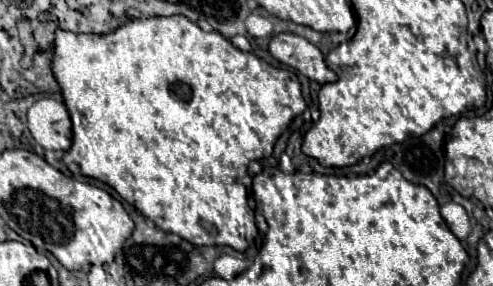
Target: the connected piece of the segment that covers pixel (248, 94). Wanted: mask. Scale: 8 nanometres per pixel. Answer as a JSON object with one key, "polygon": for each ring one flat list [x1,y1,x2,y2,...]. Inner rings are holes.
{"polygon":[[168,16,168,18,146,18,132,20,110,34,74,34,68,30,56,32,56,50,52,58,52,72,60,84,64,104,72,120,72,148,64,156,64,164,70,170,80,170,82,176,100,180,112,186,128,204,134,204,148,220,152,220,160,230,174,232,180,238,188,240,194,246,216,246,226,244,234,250,246,252,248,246,258,236,254,224,254,212,248,206,248,192,244,186,244,176,252,160,268,158,272,154,274,142,286,130,286,126,306,110,306,102,300,92,300,82,292,70,274,68,254,56,252,52,242,52,230,44,218,32,204,32,198,24,192,24,186,16]]}

